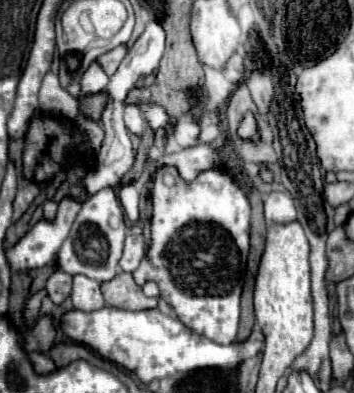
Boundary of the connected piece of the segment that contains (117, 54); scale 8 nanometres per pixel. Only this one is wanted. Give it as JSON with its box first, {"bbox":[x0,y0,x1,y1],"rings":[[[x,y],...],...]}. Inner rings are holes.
{"bbox":[97,45,127,77],"rings":[[[119,45],[119,47],[115,47],[113,51],[101,55],[101,57],[97,59],[97,63],[99,63],[99,65],[103,67],[103,71],[111,77],[111,73],[115,73],[117,67],[119,67],[119,63],[123,61],[125,53],[127,53],[127,47],[125,47],[125,45]]]}

